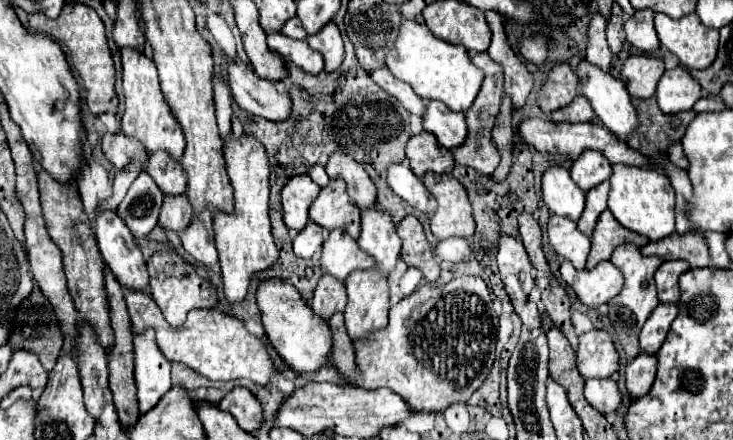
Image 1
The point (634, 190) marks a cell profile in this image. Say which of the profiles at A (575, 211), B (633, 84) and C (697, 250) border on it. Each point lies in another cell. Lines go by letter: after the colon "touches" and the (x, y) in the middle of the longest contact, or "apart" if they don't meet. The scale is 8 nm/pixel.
A: apart
B: apart
C: touches (662, 239)

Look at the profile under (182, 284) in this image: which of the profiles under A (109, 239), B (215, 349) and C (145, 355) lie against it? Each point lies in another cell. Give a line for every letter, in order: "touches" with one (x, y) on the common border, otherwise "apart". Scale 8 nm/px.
A: touches (148, 274)
B: touches (163, 314)
C: apart

